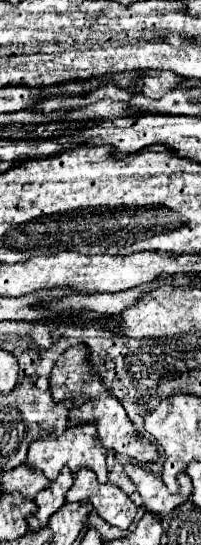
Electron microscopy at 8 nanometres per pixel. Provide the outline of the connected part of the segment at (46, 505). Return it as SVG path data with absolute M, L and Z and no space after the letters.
M64 469L54 483L50 483L48 489L40 491L34 499L38 505L36 519L40 521L40 527L48 527L48 519L66 503L66 493L72 487L72 475L68 469Z

